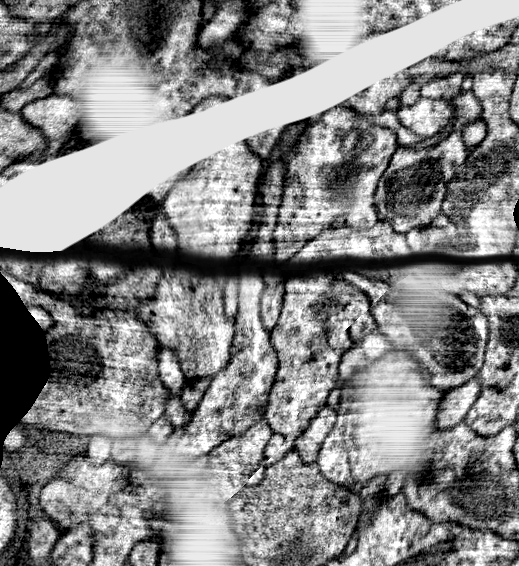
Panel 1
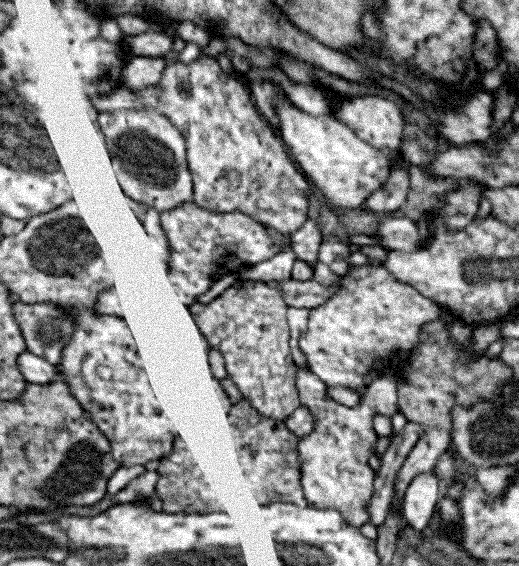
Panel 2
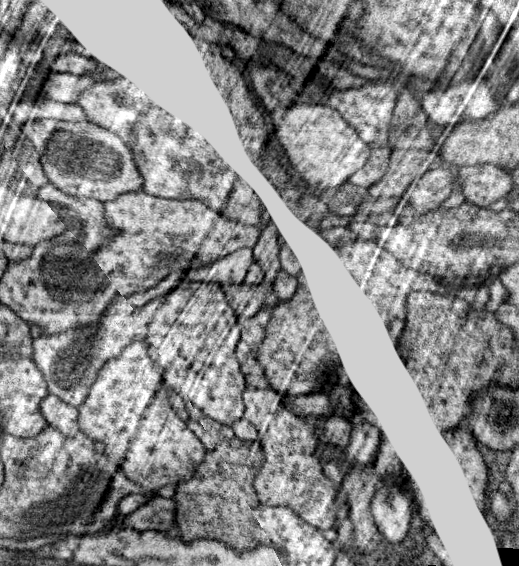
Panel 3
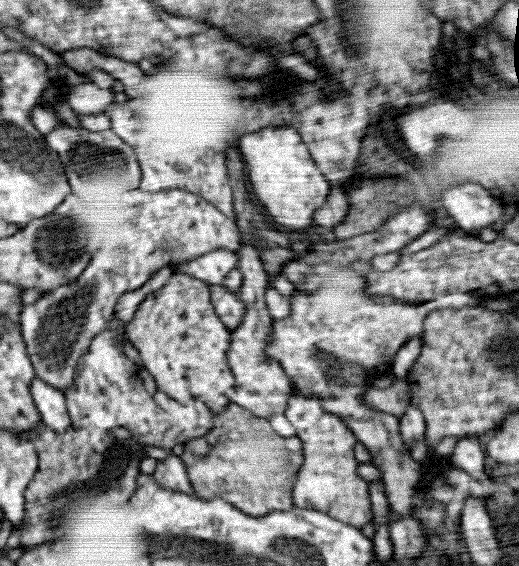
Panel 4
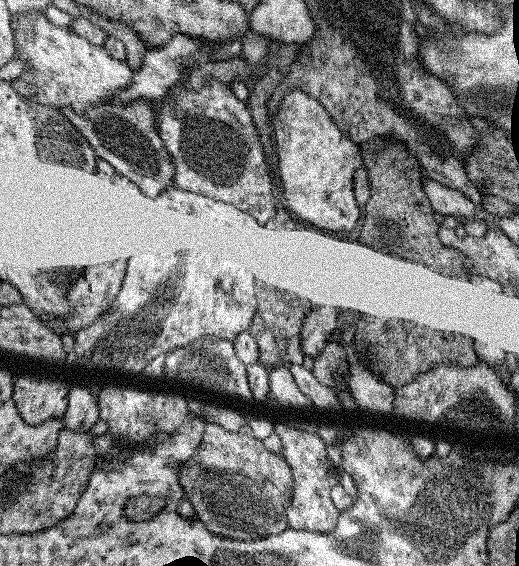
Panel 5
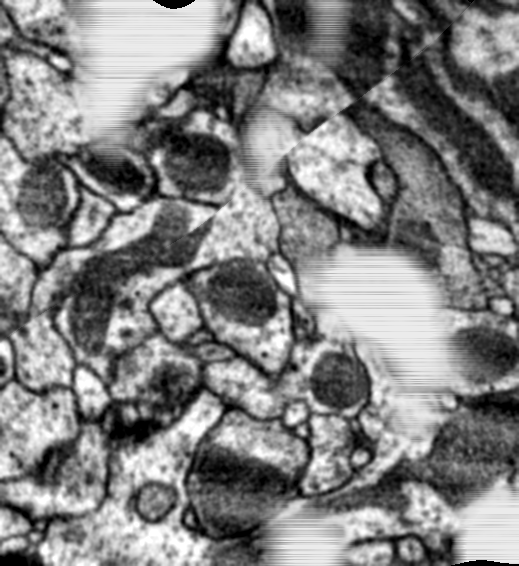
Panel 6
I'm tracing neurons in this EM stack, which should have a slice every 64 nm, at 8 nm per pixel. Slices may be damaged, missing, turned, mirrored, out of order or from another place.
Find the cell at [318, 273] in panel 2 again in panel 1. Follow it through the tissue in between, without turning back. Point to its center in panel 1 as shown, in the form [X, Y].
[230, 296]

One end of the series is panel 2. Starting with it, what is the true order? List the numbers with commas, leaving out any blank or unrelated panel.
2, 3, 4, 1, 5, 6

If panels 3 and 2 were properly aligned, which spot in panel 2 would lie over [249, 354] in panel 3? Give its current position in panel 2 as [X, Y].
[301, 342]

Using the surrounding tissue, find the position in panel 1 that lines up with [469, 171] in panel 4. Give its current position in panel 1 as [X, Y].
[16, 156]

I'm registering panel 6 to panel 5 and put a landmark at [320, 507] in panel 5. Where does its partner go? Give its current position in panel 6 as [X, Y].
[335, 471]

